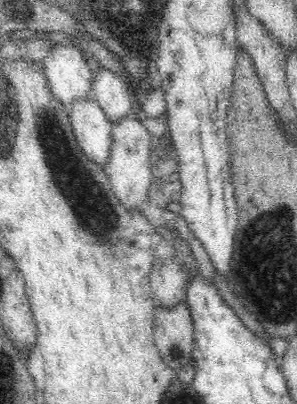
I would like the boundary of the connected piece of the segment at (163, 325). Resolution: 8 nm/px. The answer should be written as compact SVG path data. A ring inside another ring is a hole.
M187 301L169 307L155 304L154 343L165 364L175 372L191 361L194 335L193 319Z

